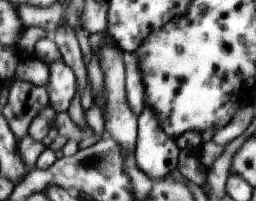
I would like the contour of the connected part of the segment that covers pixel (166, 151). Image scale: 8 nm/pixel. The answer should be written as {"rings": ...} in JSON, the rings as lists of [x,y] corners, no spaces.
{"rings":[[[144,106],[137,116],[137,137],[135,138],[135,163],[150,180],[162,179],[177,168],[179,148],[160,128],[151,110]]]}

